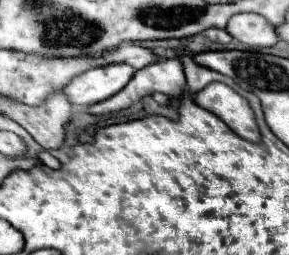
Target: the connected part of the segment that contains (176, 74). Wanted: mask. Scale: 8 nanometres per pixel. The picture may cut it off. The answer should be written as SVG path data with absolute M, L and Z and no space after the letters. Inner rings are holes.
M168 59L154 65L148 65L144 69L138 69L134 79L130 81L128 89L122 93L106 99L104 103L98 103L90 107L90 113L106 113L106 111L120 111L136 101L140 101L146 95L164 93L168 97L180 99L186 91L186 73L180 59Z

